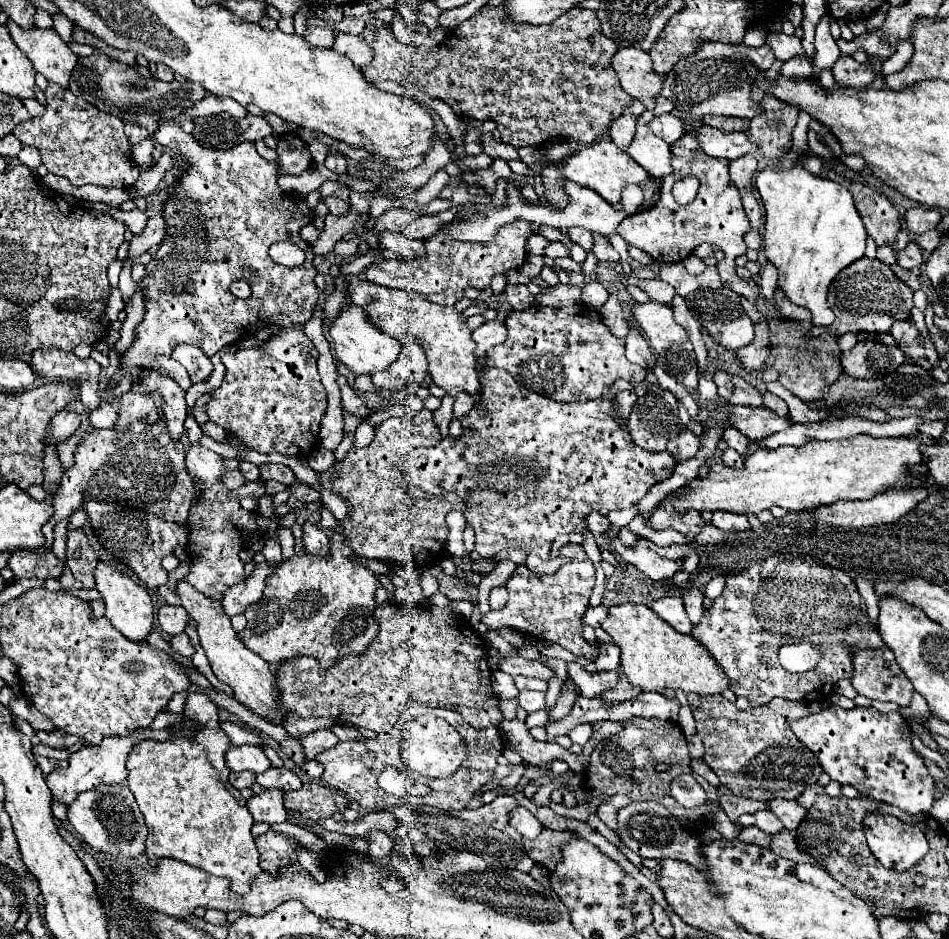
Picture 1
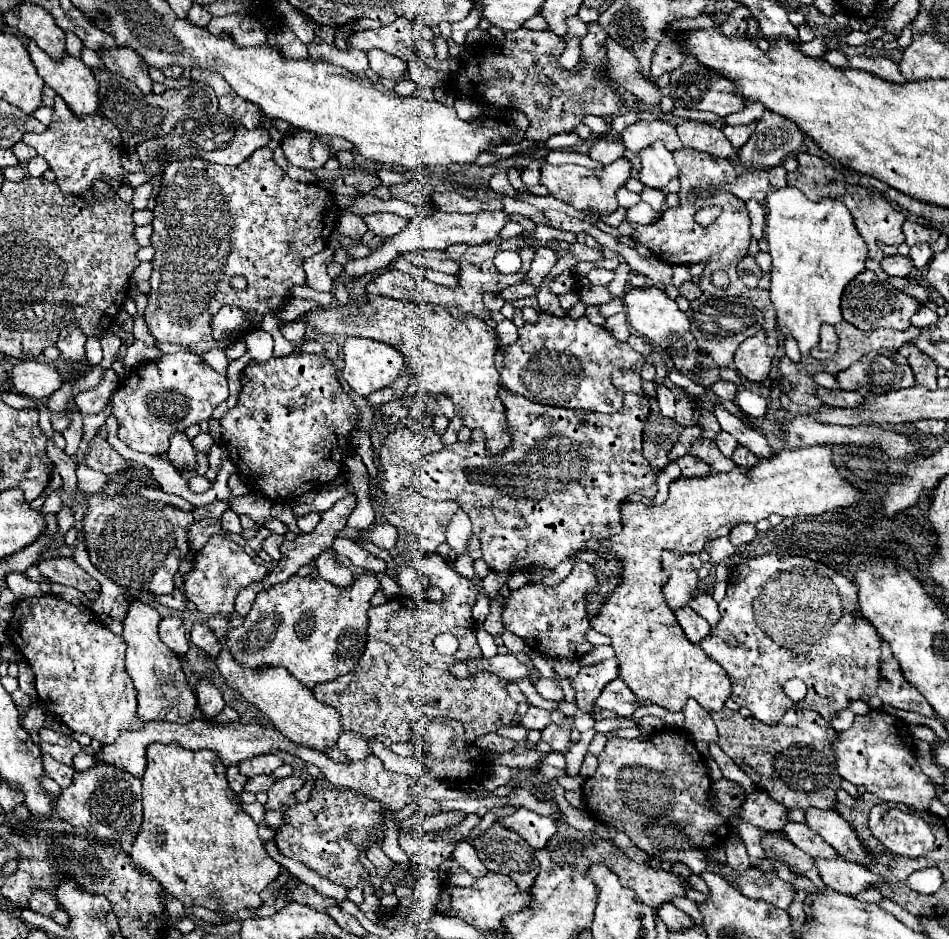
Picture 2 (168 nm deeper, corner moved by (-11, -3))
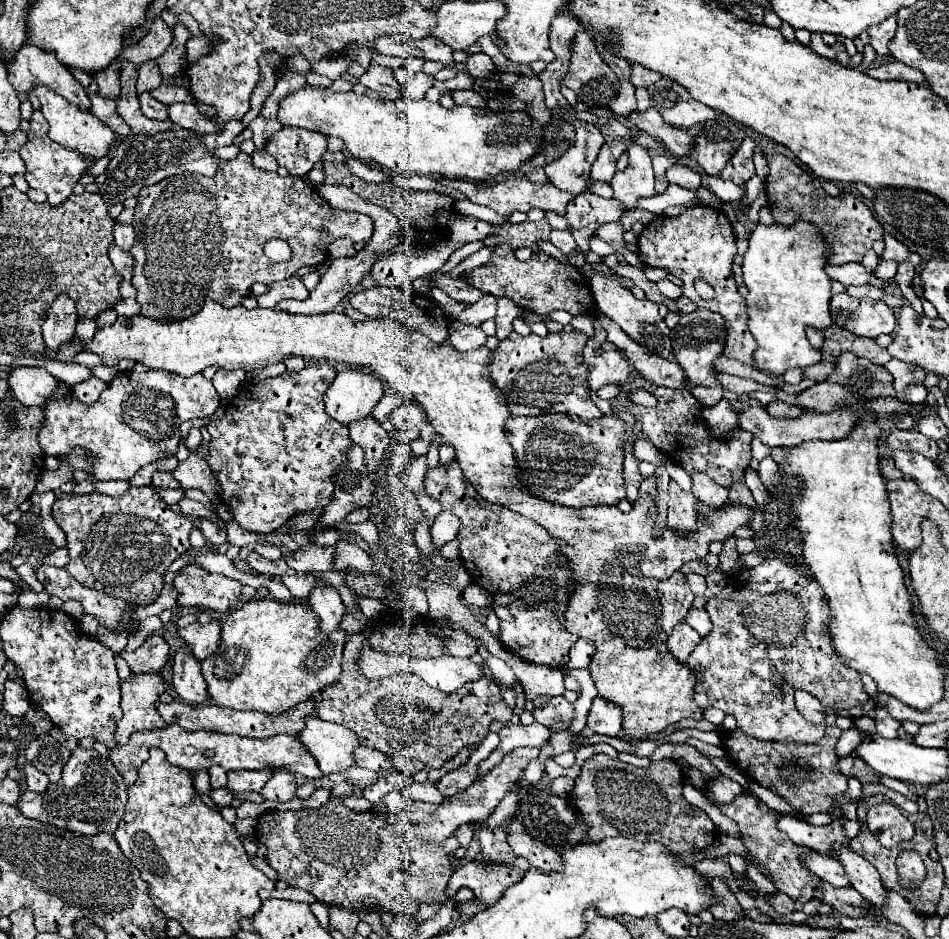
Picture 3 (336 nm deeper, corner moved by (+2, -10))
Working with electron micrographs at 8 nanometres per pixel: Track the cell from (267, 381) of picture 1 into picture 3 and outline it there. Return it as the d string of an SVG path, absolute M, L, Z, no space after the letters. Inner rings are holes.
M321 359L309 361L303 371L283 373L259 383L247 383L239 395L231 399L225 415L207 427L211 435L207 463L221 485L223 503L229 505L239 527L257 533L271 533L287 519L315 507L325 507L331 501L335 487L333 475L339 465L345 463L347 451L353 445L349 427L325 413L323 395L333 383L335 375L337 369Z

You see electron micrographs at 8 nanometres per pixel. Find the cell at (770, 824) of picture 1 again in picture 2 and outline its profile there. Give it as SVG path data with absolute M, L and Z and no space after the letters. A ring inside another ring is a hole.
M788 822L784 826L784 834L788 836L788 840L794 846L804 850L812 858L832 858L832 856L836 856L836 850L830 844L826 844L824 838L820 838L816 832L812 832L806 824Z

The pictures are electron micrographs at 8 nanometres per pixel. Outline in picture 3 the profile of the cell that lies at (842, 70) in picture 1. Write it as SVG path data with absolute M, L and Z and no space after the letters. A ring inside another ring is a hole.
M885 63L881 67L873 67L867 71L869 77L873 79L879 79L879 81L915 81L915 83L925 83L925 77L913 69L913 67L907 67L903 63Z

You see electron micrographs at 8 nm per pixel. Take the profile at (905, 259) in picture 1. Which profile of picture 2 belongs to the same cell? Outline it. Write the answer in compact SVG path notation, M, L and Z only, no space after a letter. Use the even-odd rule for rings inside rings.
M886 256L880 260L882 270L888 276L908 276L912 272L912 262L908 262L908 256Z

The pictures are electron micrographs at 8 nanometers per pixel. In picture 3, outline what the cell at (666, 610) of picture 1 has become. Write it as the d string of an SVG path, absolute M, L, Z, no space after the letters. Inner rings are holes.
M679 623L679 627L675 627L675 631L671 631L671 635L667 639L667 647L673 653L673 657L677 657L681 663L685 663L693 651L693 647L699 641L701 641L701 635L697 631L693 631L687 623Z

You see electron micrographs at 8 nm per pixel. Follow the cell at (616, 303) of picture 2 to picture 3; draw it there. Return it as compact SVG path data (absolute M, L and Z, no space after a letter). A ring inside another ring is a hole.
M577 315L577 317L573 317L573 321L571 321L571 325L577 329L577 331L581 331L581 333L585 333L585 335L593 335L593 319L589 317L589 315Z

